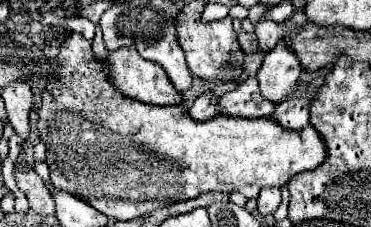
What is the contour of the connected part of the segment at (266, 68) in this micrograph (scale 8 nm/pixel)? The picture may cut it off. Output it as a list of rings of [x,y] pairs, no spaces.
[[[283,40],[277,42],[277,46],[265,56],[263,66],[257,74],[261,94],[279,104],[285,100],[285,96],[297,86],[297,78],[301,76],[301,62],[283,46]]]

